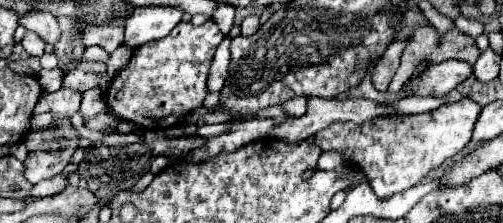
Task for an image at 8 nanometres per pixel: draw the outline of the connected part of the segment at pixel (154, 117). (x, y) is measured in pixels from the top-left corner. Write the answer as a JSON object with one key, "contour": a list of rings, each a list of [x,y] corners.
{"contour":[[[207,20],[203,26],[179,22],[163,40],[135,48],[127,68],[115,76],[105,92],[107,108],[121,120],[133,122],[145,130],[163,130],[179,124],[189,112],[203,106],[209,94],[205,88],[209,66],[221,40],[223,34],[213,20]]]}

